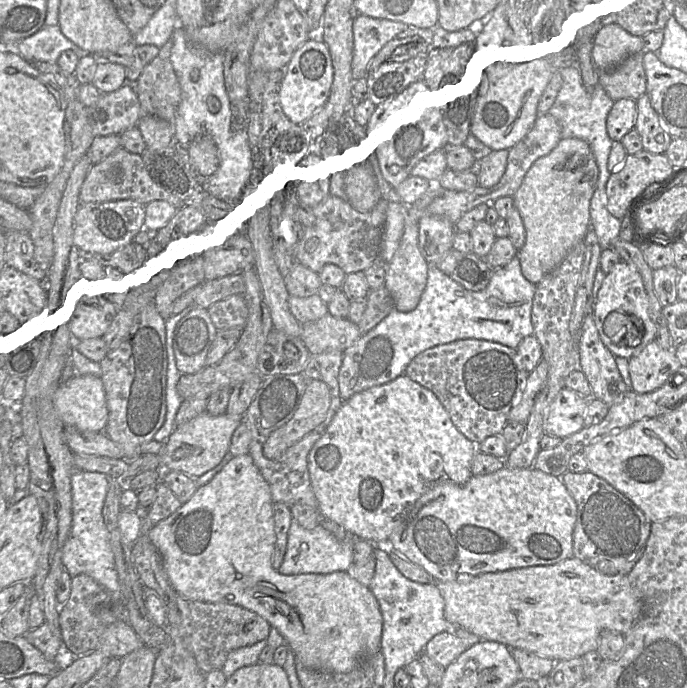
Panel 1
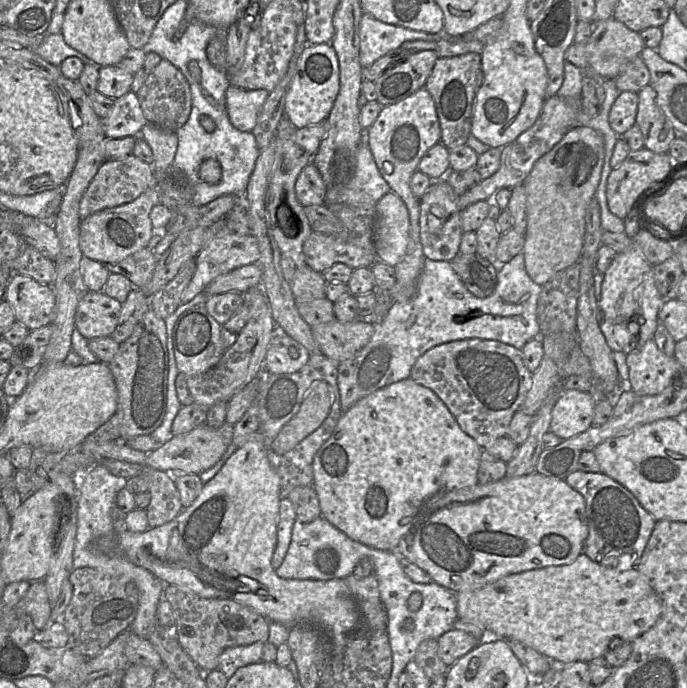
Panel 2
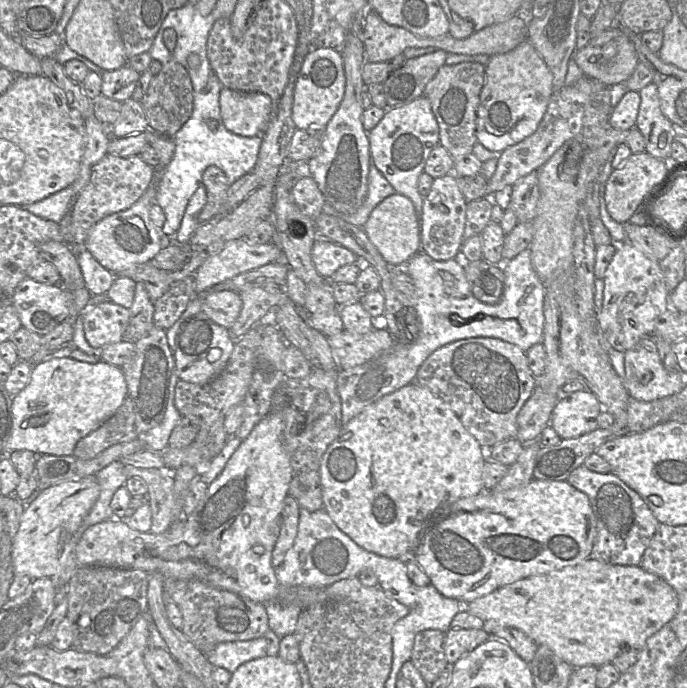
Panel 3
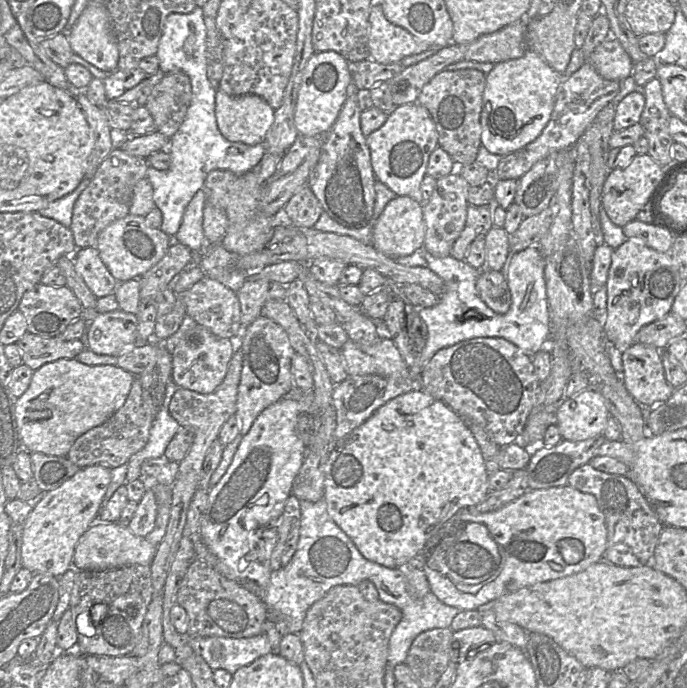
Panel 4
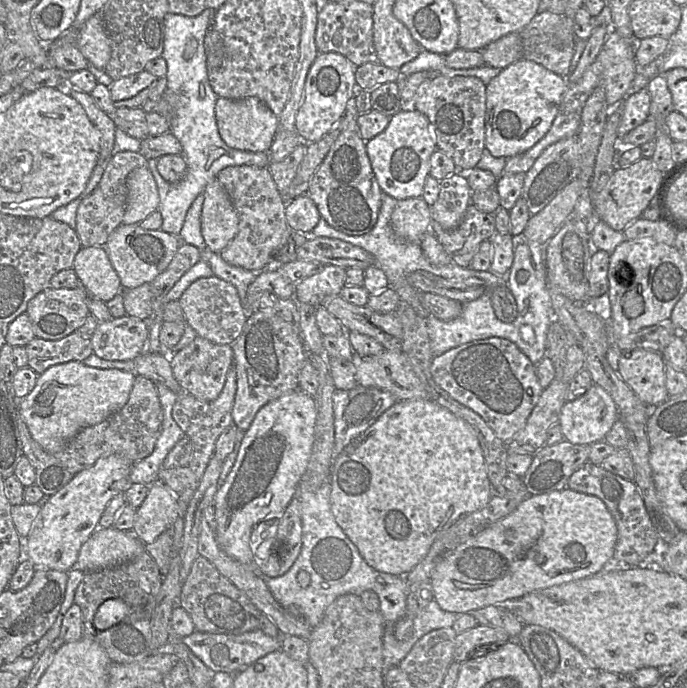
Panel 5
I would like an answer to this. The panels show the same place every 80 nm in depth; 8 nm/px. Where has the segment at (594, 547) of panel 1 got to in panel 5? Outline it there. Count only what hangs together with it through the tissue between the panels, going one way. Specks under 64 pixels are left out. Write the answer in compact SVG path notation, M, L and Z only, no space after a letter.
M586 462L569 477L567 487L599 497L609 509L617 526L617 541L613 558L626 562L632 567L638 567L638 564L654 551L658 535L634 481L625 480L598 464Z

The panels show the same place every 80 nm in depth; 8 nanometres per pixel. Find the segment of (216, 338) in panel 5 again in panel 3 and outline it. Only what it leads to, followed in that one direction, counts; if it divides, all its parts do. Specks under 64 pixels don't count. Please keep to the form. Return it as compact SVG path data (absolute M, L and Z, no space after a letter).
M235 290L201 293L201 309L216 324L230 329L239 316L242 301Z

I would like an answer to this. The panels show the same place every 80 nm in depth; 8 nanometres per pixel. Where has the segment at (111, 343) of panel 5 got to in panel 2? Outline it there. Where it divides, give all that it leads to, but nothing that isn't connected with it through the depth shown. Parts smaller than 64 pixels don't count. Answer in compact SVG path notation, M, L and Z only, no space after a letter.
M87 291L79 300L75 327L86 339L110 337L120 316L122 303L103 291Z

